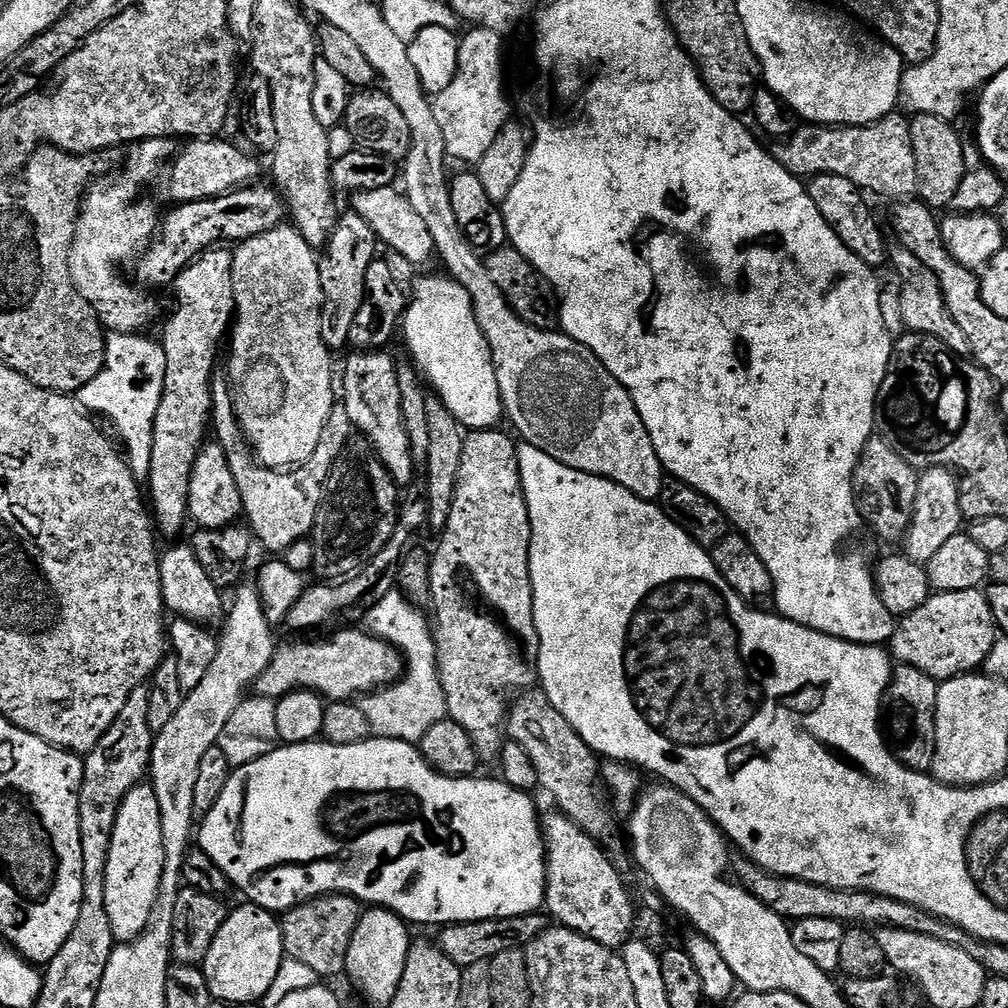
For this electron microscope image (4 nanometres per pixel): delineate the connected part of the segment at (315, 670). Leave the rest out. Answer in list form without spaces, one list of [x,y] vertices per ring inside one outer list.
[[[368,630],[340,632],[333,640],[320,640],[317,644],[281,643],[273,662],[256,681],[254,692],[279,701],[290,692],[315,690],[329,701],[348,702],[359,697],[359,692],[375,693],[395,684],[405,672],[405,657],[394,645]]]

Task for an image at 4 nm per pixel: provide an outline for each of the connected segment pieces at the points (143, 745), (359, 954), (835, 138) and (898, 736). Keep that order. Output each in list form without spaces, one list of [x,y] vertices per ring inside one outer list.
[[[141,686],[126,702],[119,720],[87,753],[84,769],[84,789],[80,792],[80,832],[84,836],[84,867],[89,873],[103,873],[108,865],[108,848],[112,831],[124,799],[149,775],[152,767],[154,729],[150,721],[150,692]]]
[[[372,906],[361,915],[360,925],[350,946],[347,971],[352,972],[358,987],[364,991],[364,996],[372,1004],[391,1006],[394,994],[398,994],[398,986],[406,970],[408,955],[414,943],[409,925],[397,912],[389,908]]]
[[[901,114],[884,116],[872,124],[810,124],[805,123],[804,128],[797,127],[793,131],[788,144],[778,159],[785,168],[801,178],[815,178],[820,175],[842,175],[852,180],[865,193],[877,192],[880,196],[900,196],[896,198],[912,198],[921,191],[921,157],[918,155],[918,144],[912,141],[914,124],[911,124]]]
[[[899,667],[890,685],[890,703],[886,708],[886,724],[892,727],[890,740],[901,763],[913,770],[931,769],[938,746],[938,692],[940,684],[922,670]]]

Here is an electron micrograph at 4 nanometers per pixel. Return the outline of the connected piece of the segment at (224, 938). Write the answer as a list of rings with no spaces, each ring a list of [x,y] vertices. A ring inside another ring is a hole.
[[[244,902],[241,908],[233,907],[226,922],[222,922],[222,930],[218,930],[214,946],[210,946],[206,957],[206,975],[213,997],[228,1004],[263,1001],[270,986],[274,986],[274,978],[278,978],[278,970],[285,959],[286,943],[281,917],[255,902]]]

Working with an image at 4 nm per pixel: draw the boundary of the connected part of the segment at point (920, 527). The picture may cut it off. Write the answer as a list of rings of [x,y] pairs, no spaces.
[[[932,466],[928,473],[921,475],[918,480],[918,491],[916,494],[916,506],[912,513],[912,522],[908,525],[906,535],[903,537],[903,551],[914,562],[927,566],[934,558],[934,554],[938,554],[938,550],[942,550],[942,546],[946,546],[946,542],[950,542],[950,538],[961,535],[962,528],[960,523],[965,523],[964,506],[962,503],[962,484],[958,479],[957,473],[949,470],[944,466]]]

